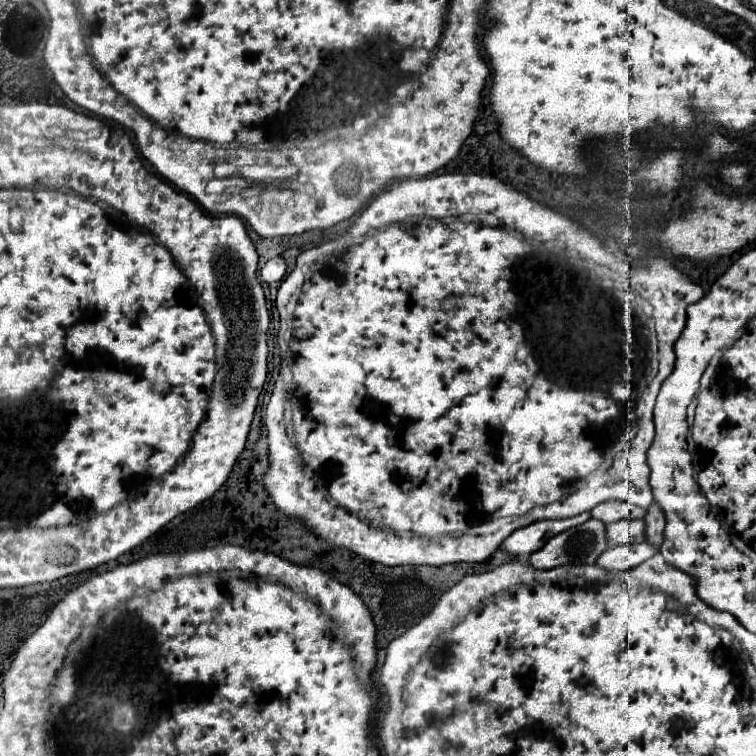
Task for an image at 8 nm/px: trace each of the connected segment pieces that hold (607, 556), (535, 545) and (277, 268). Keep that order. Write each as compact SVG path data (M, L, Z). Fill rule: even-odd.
M640 542L640 544L632 544L632 546L612 546L606 552L602 552L602 556L596 560L596 564L604 570L626 572L630 568L636 568L644 560L652 558L656 552L658 552L658 548L654 548L648 542Z
M582 512L578 516L562 520L540 520L530 526L524 526L522 530L512 532L512 536L508 536L500 548L512 556L530 556L532 552L540 550L548 542L548 538L568 528L574 528L586 520L590 520L590 512Z
M278 256L278 258L268 260L268 262L262 266L260 276L262 276L262 280L268 282L268 284L280 282L280 280L286 276L286 262L284 262L284 258Z

